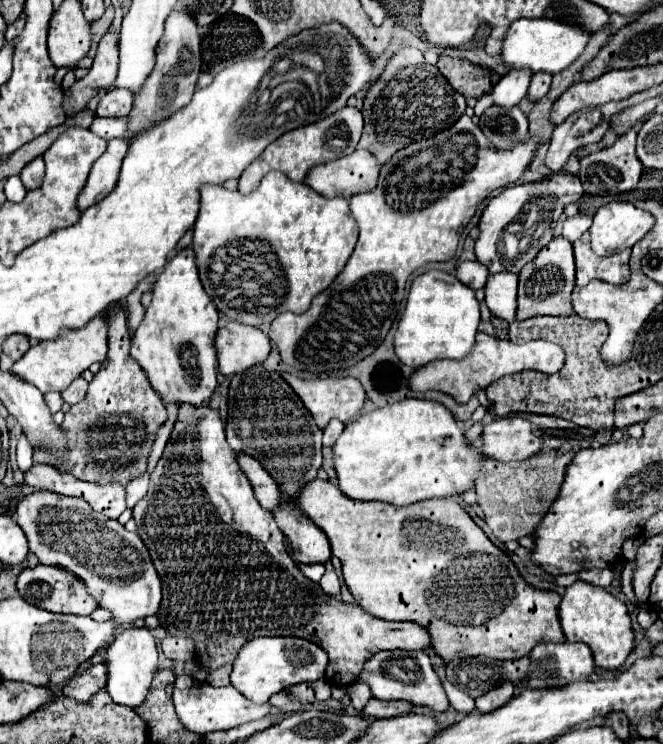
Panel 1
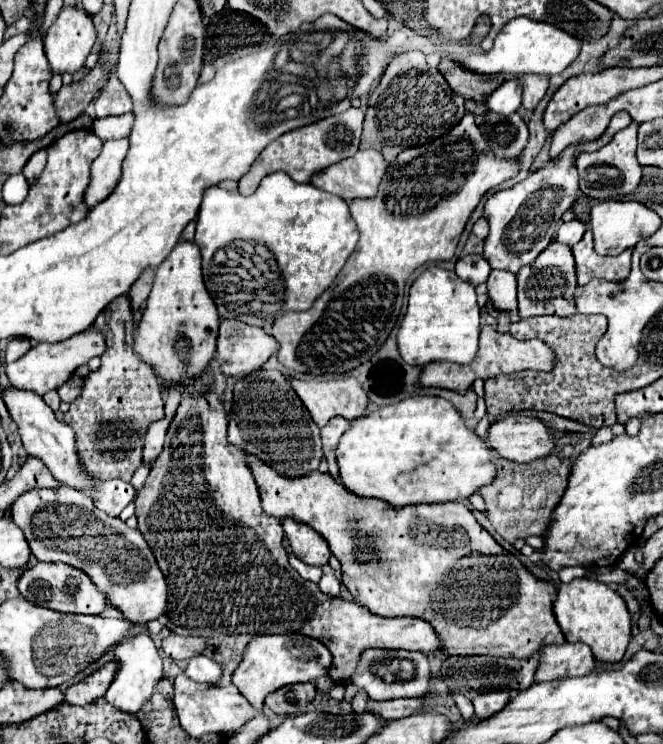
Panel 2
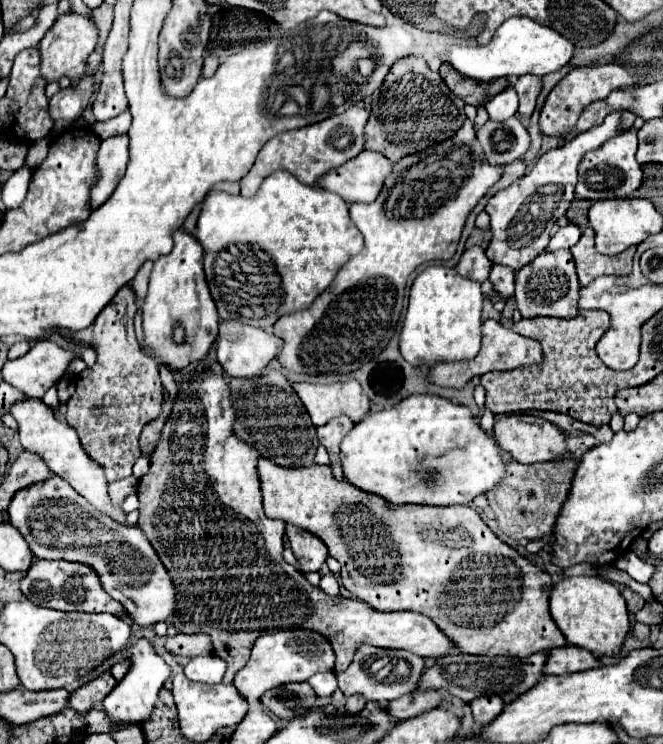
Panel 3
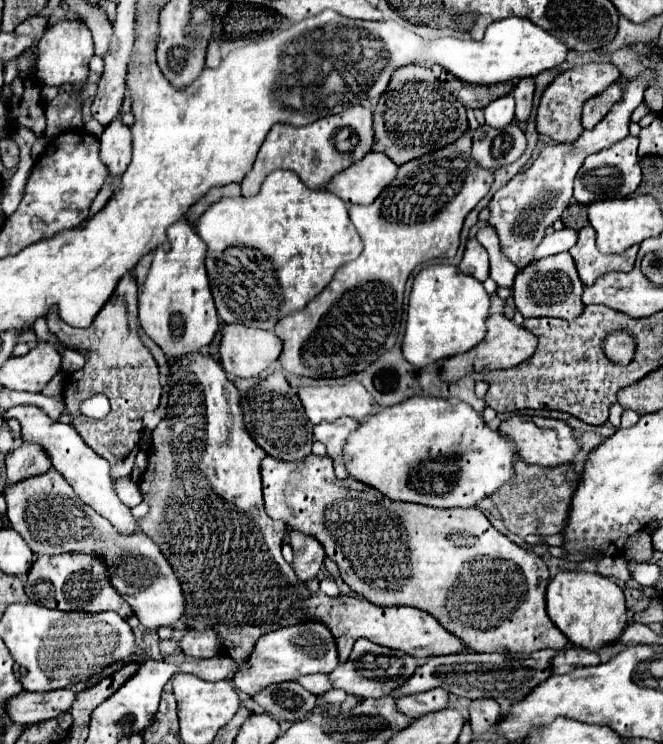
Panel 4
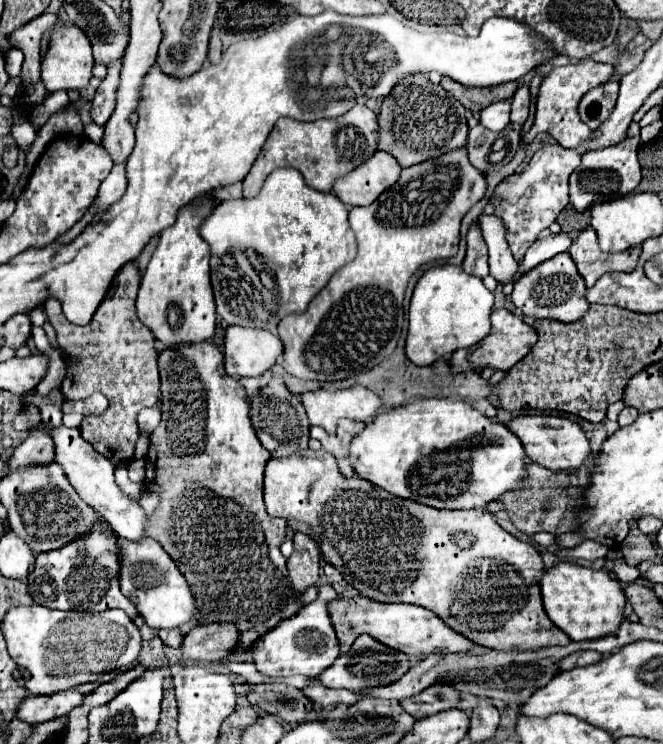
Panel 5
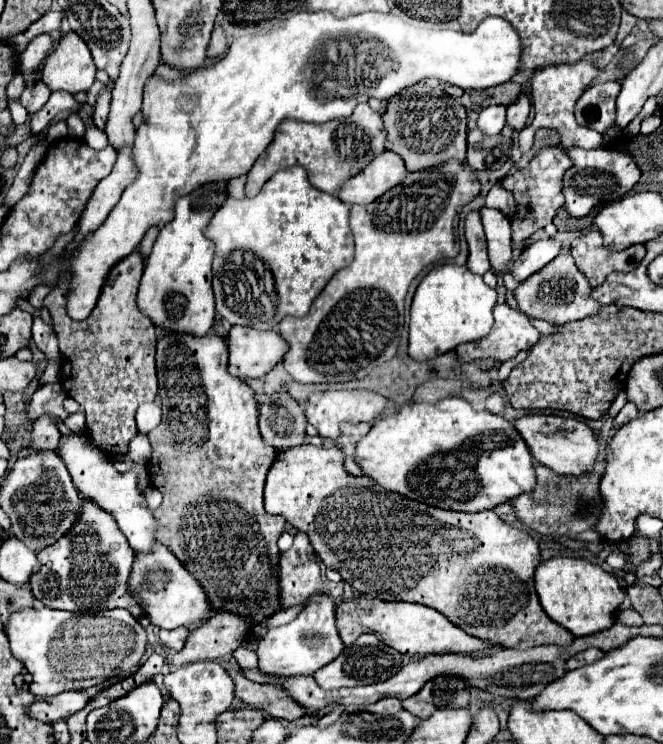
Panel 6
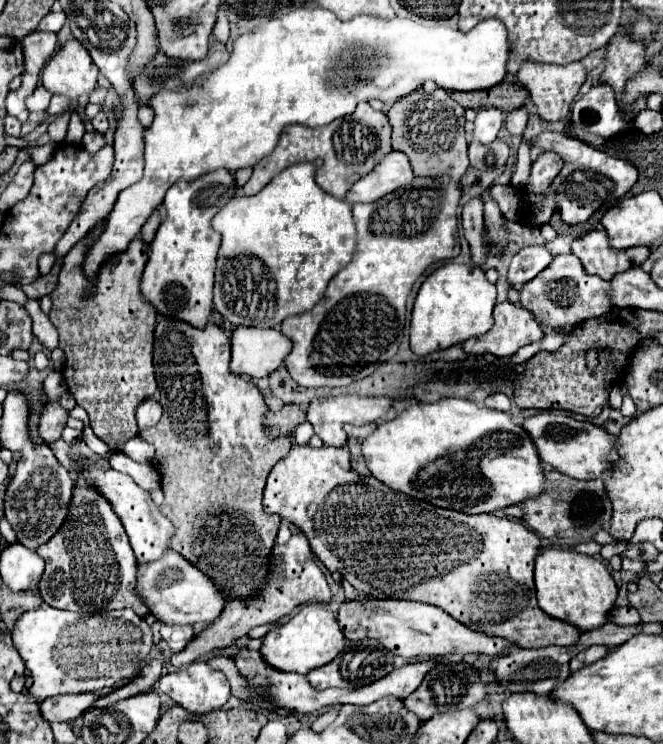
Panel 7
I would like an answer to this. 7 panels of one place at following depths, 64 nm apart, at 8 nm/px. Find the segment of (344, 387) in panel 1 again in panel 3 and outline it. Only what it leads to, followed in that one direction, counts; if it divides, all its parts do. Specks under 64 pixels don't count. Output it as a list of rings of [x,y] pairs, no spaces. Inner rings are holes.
[[[346,380],[328,386],[294,382],[292,388],[306,406],[314,426],[324,426],[328,420],[342,414],[352,422],[358,422],[370,410],[370,400],[360,388],[358,380]]]

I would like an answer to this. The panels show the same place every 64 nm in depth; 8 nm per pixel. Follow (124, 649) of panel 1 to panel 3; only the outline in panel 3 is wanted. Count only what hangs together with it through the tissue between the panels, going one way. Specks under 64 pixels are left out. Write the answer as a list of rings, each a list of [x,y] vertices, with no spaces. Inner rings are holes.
[[[140,638],[128,644],[126,656],[130,660],[130,670],[104,698],[104,708],[106,708],[106,714],[112,716],[112,720],[116,722],[142,722],[152,714],[158,690],[160,686],[164,686],[166,678],[170,676],[170,666],[154,652],[154,646],[146,638]]]

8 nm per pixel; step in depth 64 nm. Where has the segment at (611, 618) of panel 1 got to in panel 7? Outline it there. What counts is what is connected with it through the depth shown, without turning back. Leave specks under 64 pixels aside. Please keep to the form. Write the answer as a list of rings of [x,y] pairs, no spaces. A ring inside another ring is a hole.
[[[546,550],[538,554],[534,580],[540,608],[548,616],[576,626],[580,632],[606,624],[618,598],[618,588],[610,570],[602,562],[574,550]]]

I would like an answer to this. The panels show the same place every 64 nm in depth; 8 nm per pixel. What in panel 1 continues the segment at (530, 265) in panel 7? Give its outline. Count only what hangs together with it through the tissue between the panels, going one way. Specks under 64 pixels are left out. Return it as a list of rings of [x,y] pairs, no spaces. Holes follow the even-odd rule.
[[[580,212],[580,214],[576,214],[576,216],[572,216],[572,218],[568,218],[568,220],[564,222],[562,236],[568,238],[570,242],[574,242],[574,240],[578,240],[578,238],[590,228],[590,224],[592,224],[592,216]]]

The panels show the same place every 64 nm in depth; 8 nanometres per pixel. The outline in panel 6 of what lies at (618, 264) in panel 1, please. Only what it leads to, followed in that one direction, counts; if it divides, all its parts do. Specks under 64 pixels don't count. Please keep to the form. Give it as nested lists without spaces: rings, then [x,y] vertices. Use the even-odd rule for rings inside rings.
[[[588,230],[572,242],[572,256],[576,260],[578,270],[588,278],[590,286],[604,282],[610,272],[634,270],[646,254],[642,244],[636,244],[624,252],[608,252],[602,246],[600,232]]]

